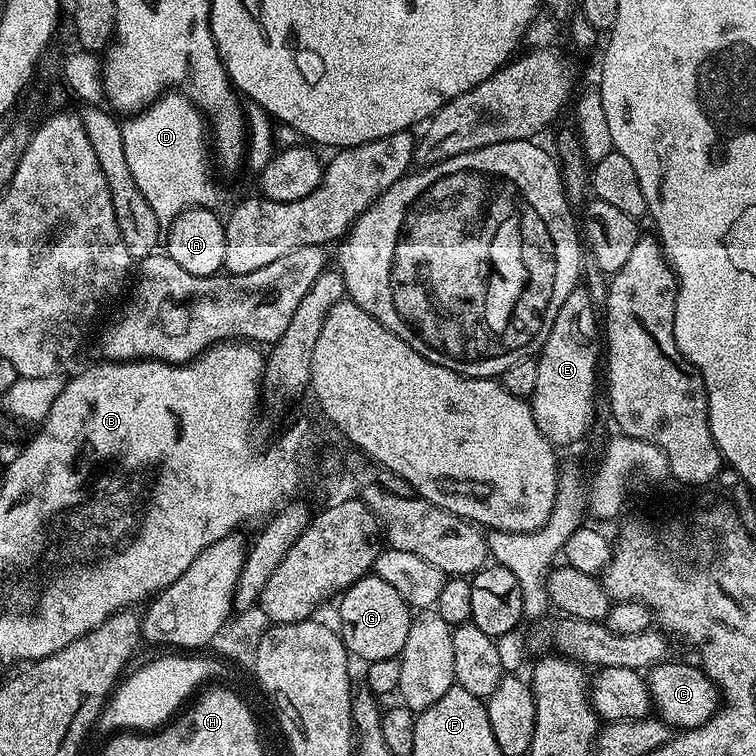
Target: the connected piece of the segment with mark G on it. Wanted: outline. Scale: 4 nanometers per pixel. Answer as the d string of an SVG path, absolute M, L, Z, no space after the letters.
M374 574L363 576L345 588L339 600L340 641L355 659L357 656L361 662L367 662L378 658L399 657L406 643L406 634L409 633L414 612L390 582L382 582L382 578Z

